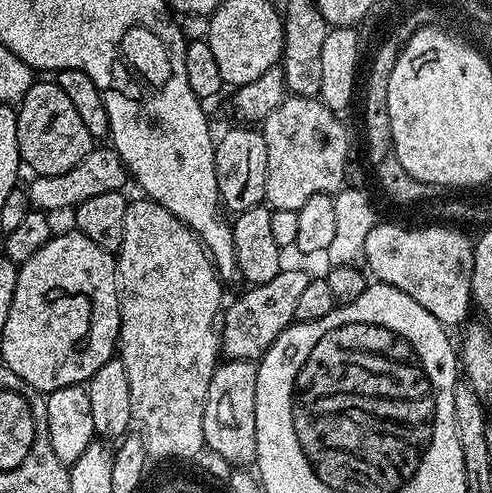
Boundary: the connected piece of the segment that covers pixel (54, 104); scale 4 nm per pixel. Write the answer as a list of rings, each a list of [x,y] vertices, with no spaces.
[[[34,81],[21,98],[16,113],[21,162],[28,170],[29,167],[33,170],[34,176],[67,173],[67,169],[75,169],[75,165],[79,165],[79,161],[83,161],[95,146],[93,134],[87,125],[83,125],[83,117],[79,117],[67,93],[63,93],[55,81]]]

